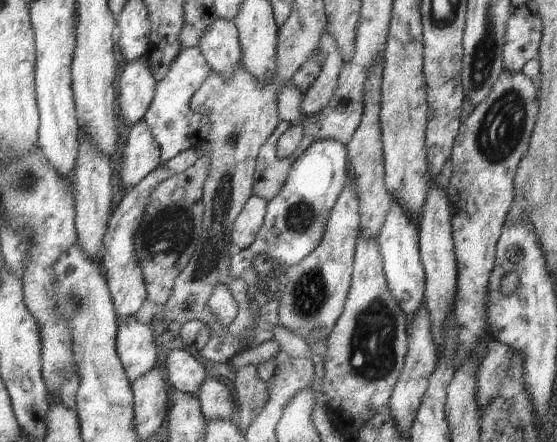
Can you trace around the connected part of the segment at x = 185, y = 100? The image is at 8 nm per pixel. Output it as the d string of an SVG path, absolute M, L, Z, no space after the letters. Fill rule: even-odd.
M183 48L171 66L170 73L158 82L157 93L144 119L162 147L162 161L169 162L175 156L190 149L201 148L210 135L212 123L209 117L193 111L191 102L199 88L210 77L212 67L201 48Z

